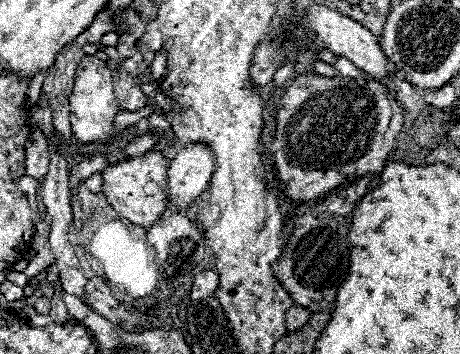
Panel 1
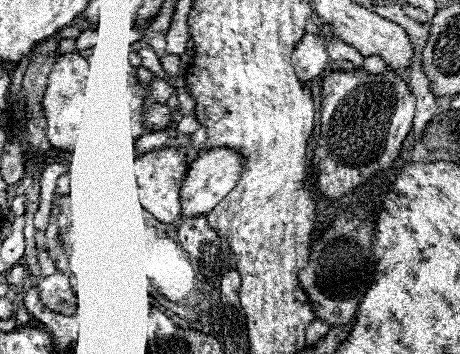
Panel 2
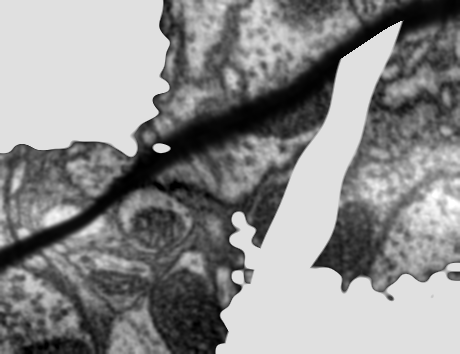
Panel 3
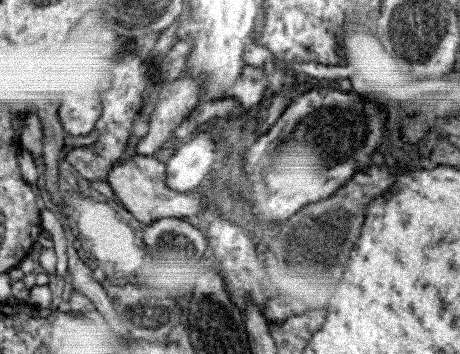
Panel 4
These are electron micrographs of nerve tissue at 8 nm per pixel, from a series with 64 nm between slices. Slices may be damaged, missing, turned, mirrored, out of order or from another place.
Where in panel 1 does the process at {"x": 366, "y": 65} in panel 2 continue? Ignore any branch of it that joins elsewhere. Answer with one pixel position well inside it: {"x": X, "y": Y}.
{"x": 346, "y": 67}

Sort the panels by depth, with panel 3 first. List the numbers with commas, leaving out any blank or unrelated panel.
3, 4, 1, 2

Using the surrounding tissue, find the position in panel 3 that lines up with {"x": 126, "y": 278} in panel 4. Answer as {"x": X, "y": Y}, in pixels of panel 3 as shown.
{"x": 91, "y": 252}

